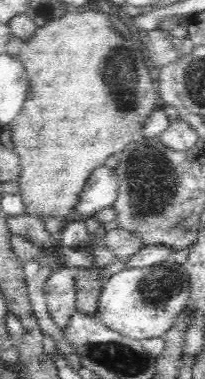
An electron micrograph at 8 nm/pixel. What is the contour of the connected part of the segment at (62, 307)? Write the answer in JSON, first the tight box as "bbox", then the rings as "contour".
{"bbox":[44,267,78,329],"contour":[[[66,267],[59,268],[51,274],[44,283],[44,292],[53,322],[57,327],[66,329],[70,325],[74,311],[78,310],[73,270]]]}

